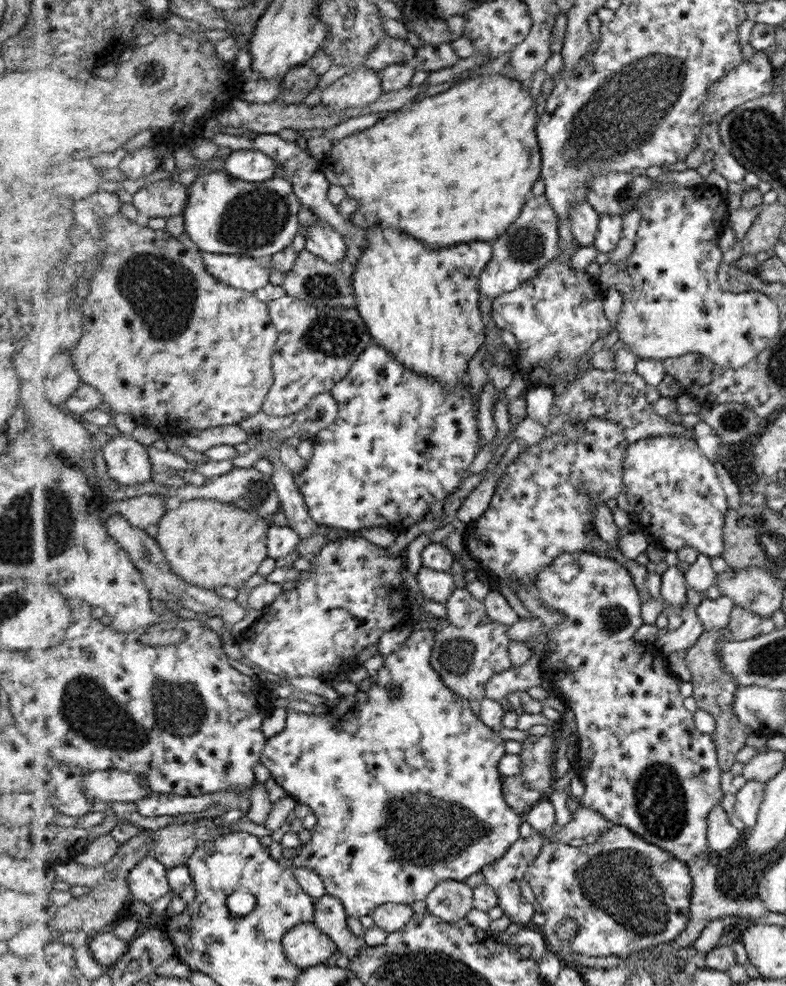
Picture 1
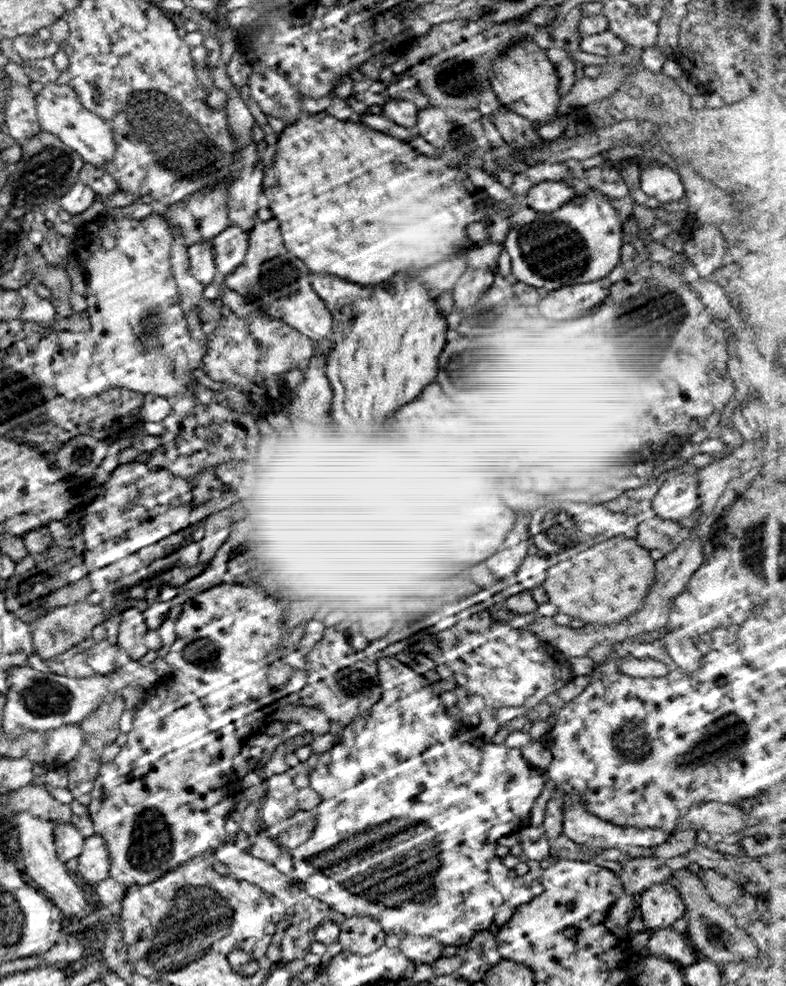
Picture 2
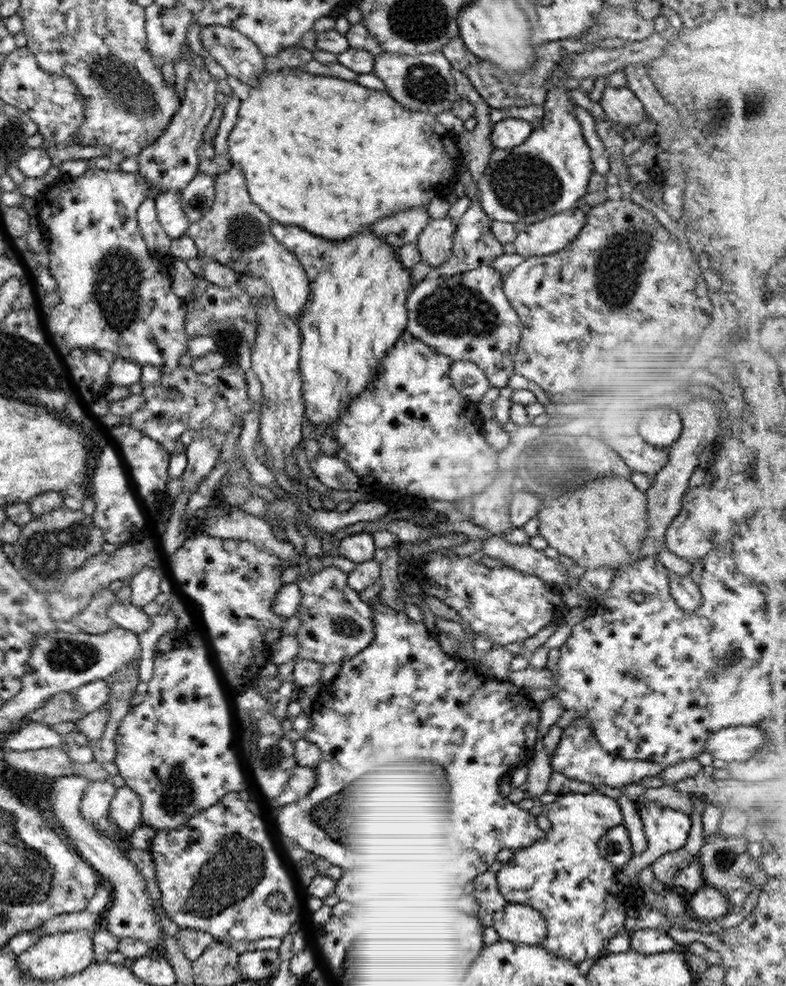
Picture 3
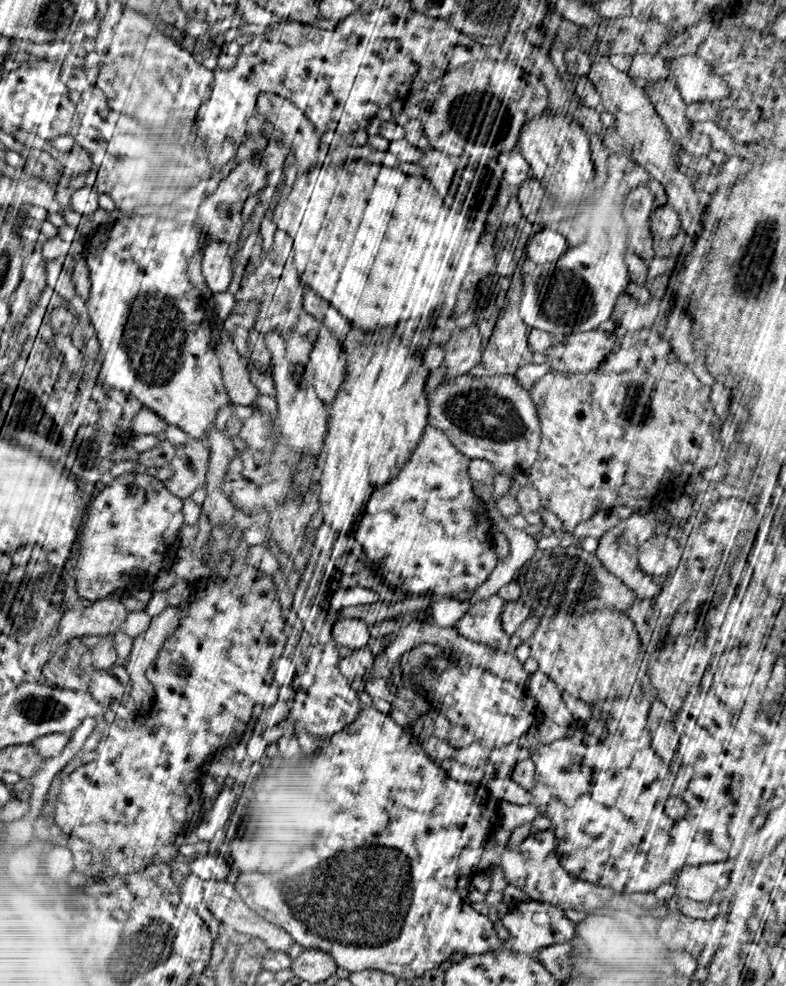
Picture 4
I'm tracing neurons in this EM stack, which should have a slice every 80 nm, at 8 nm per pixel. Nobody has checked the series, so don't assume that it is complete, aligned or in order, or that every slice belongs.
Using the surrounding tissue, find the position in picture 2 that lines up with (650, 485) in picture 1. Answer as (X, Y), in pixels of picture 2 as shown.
(160, 520)

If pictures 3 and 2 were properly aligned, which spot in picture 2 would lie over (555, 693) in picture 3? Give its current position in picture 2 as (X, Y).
(553, 759)

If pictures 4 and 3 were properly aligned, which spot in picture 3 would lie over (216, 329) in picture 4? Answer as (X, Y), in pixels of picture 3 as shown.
(178, 268)

